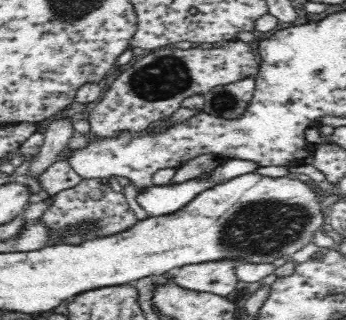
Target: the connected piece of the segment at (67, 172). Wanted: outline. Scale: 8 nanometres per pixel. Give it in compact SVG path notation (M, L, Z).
M57 160L43 171L39 171L39 175L35 175L35 180L50 196L54 196L81 183L82 177L73 171L67 160Z

